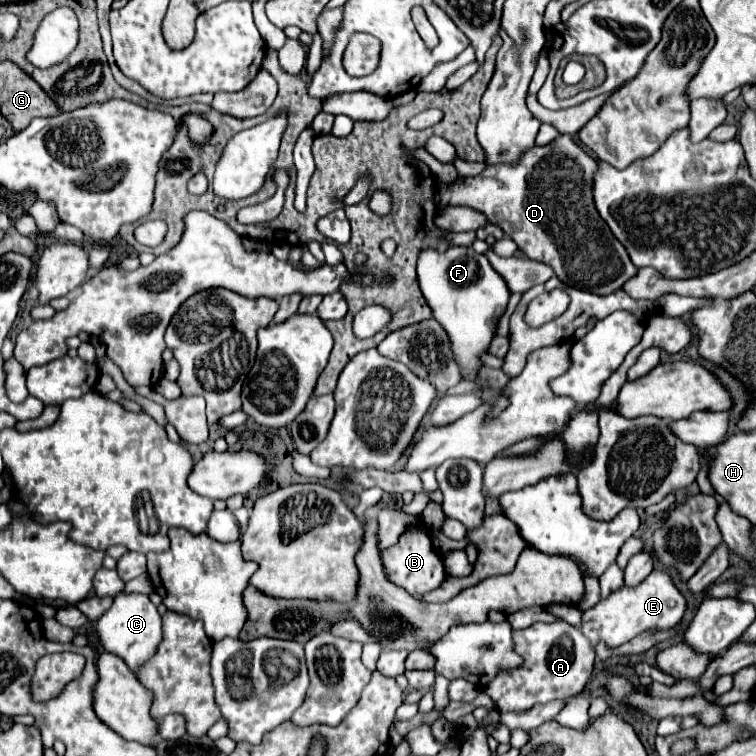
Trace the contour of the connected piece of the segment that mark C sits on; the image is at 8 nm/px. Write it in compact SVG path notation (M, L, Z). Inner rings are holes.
M118 594L110 610L94 624L94 634L104 650L120 656L136 674L156 654L162 642L162 616L144 594Z

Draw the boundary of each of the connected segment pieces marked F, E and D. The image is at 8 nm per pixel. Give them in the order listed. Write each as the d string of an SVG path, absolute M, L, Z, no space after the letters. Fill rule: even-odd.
M450 246L446 252L426 248L418 254L416 272L418 272L418 284L424 294L424 300L432 310L432 318L438 320L438 324L446 330L446 334L450 338L452 356L454 356L456 366L460 368L462 380L480 378L480 370L484 368L480 354L488 352L488 340L492 340L496 336L498 320L506 312L508 300L510 300L510 290L508 290L504 278L490 266L486 256L474 252L474 248L468 248L468 246Z
M654 570L638 586L622 586L606 600L600 600L594 608L586 610L582 618L582 632L592 642L592 646L602 640L614 648L636 638L644 630L664 630L676 626L686 614L686 608L686 598L676 588L672 576L666 570Z
M562 134L546 146L532 146L522 152L516 164L496 164L486 166L484 172L476 178L464 178L456 184L440 186L436 192L436 202L442 206L460 204L470 206L486 214L486 218L500 226L520 248L528 260L548 264L560 282L570 284L594 294L612 294L626 280L638 274L638 268L632 264L624 246L614 238L608 224L598 216L592 202L592 172L596 170L596 160L584 152L584 148L574 140L576 134Z

